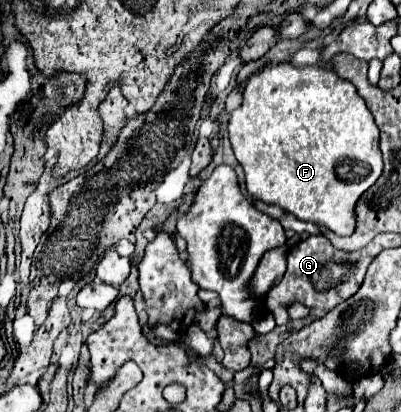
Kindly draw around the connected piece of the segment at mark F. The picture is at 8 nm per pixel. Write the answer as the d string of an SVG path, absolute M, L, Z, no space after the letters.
M286 62L276 64L276 66L266 66L262 68L258 74L250 76L244 90L242 90L242 106L236 108L230 114L228 120L228 136L230 136L230 144L234 150L236 160L242 164L244 174L246 174L246 188L248 194L256 200L262 200L266 204L276 204L282 210L294 214L296 218L304 220L304 222L314 222L320 226L326 226L328 230L332 230L338 236L350 236L354 232L354 224L356 224L356 202L360 200L360 196L380 178L382 174L382 154L378 148L378 126L374 124L372 112L366 108L364 100L360 98L356 86L344 78L340 78L336 72L320 68L320 66L306 66L306 68L294 68Z

